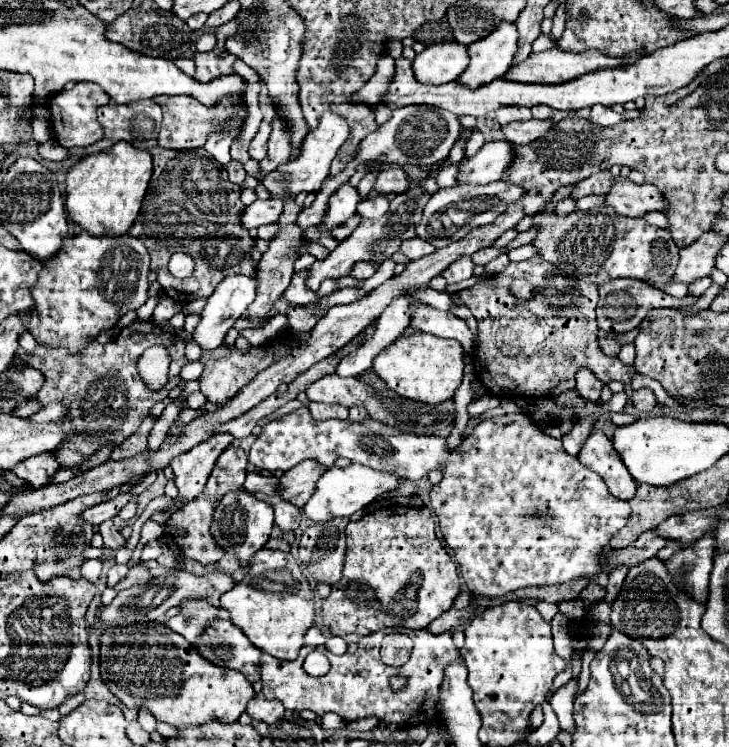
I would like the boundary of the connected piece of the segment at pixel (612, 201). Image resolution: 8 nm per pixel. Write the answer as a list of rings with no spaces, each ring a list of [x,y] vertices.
[[[618,177],[606,195],[606,203],[616,209],[618,215],[626,217],[644,217],[650,211],[666,211],[668,203],[662,199],[662,193],[650,185],[636,185],[624,177]]]

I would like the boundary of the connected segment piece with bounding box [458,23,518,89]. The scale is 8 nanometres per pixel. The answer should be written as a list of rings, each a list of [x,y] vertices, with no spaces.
[[[500,23],[500,27],[486,39],[468,45],[470,63],[458,77],[460,85],[478,89],[506,75],[518,47],[518,31],[514,23]]]

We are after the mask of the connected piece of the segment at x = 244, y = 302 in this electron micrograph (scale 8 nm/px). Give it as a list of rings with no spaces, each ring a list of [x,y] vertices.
[[[228,275],[218,283],[214,293],[208,297],[204,309],[200,311],[200,321],[196,329],[192,331],[192,341],[198,343],[202,349],[216,349],[224,343],[224,337],[228,329],[234,325],[236,319],[246,315],[246,307],[254,301],[256,297],[256,277],[242,277],[242,275]]]

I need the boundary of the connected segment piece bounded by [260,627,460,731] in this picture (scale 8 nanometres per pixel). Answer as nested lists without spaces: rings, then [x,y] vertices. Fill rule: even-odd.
[[[406,627],[382,629],[382,631],[362,639],[354,655],[352,653],[344,653],[344,655],[326,653],[332,667],[330,667],[330,673],[324,677],[310,677],[302,669],[302,661],[310,651],[314,651],[314,647],[302,647],[300,655],[294,661],[282,661],[268,653],[262,653],[262,657],[260,657],[262,685],[264,685],[262,693],[266,699],[270,699],[270,701],[278,699],[290,711],[310,709],[318,717],[332,711],[332,713],[340,715],[344,721],[356,721],[362,717],[376,715],[380,721],[388,723],[388,729],[392,729],[392,731],[402,729],[402,727],[410,729],[412,725],[418,725],[418,723],[428,723],[438,715],[436,703],[438,703],[440,683],[444,679],[444,667],[446,667],[446,663],[460,659],[460,651],[454,647],[450,631],[434,635],[428,629],[410,631]],[[394,631],[402,631],[402,633],[410,635],[414,641],[412,655],[402,667],[390,667],[380,661],[380,641],[382,641],[384,633],[394,633]],[[392,673],[404,675],[408,679],[408,687],[394,693],[388,685]]]

